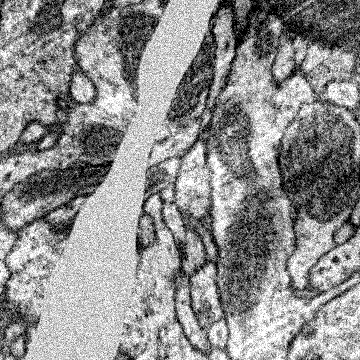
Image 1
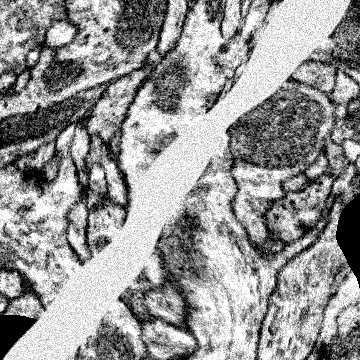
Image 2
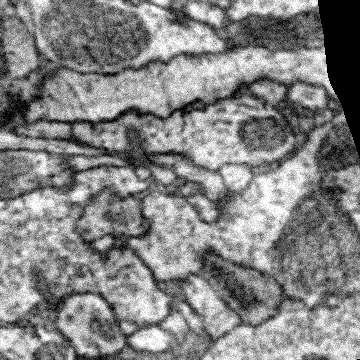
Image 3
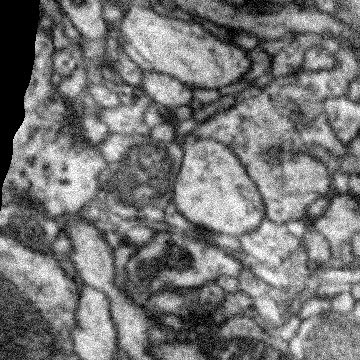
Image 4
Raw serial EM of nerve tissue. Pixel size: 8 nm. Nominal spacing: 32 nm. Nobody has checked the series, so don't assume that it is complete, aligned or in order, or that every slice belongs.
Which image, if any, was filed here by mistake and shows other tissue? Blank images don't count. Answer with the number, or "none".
4

